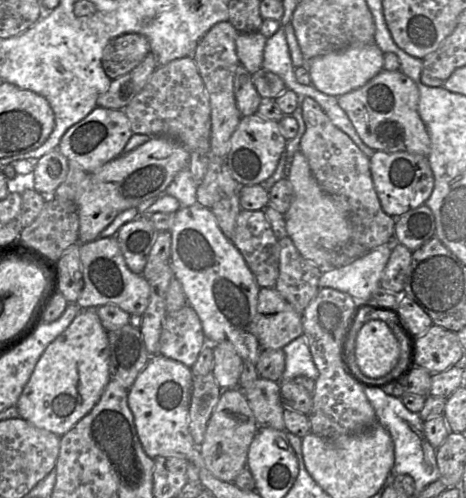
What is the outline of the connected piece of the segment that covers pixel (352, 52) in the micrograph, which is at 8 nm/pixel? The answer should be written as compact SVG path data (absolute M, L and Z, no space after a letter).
M375 43L348 47L307 62L311 84L319 91L336 97L364 86L383 70L383 65L384 53Z

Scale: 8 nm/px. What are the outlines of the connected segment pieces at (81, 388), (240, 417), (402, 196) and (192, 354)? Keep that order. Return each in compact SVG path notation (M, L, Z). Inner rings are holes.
M80 307L80 312L68 328L45 349L16 404L20 418L36 427L63 436L99 401L111 376L108 331L103 327L96 309Z
M242 389L223 390L208 421L199 450L206 468L213 476L225 482L233 482L247 467L248 450L259 425Z
M375 151L370 158L370 171L383 211L394 218L424 205L434 188L434 177L426 156L407 152Z
M184 305L175 312L168 312L162 322L162 329L159 339L159 354L181 362L187 367L192 367L204 347L205 335L201 321L195 310L189 305Z

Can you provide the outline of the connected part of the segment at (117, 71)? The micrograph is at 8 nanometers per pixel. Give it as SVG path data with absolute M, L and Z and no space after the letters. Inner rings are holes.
M120 35L105 46L102 54L103 69L111 80L115 80L137 67L150 51L150 43L144 35Z

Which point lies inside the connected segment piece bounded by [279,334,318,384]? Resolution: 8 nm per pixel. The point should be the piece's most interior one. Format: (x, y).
(298, 361)

